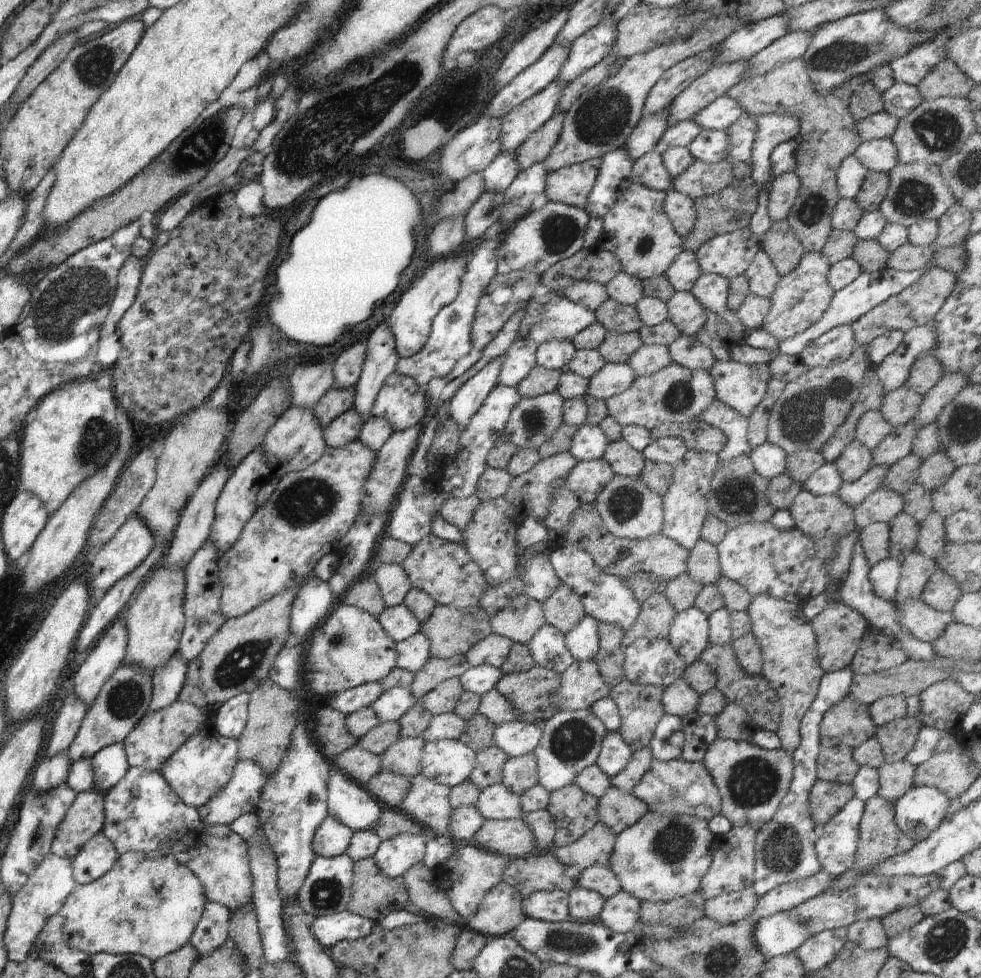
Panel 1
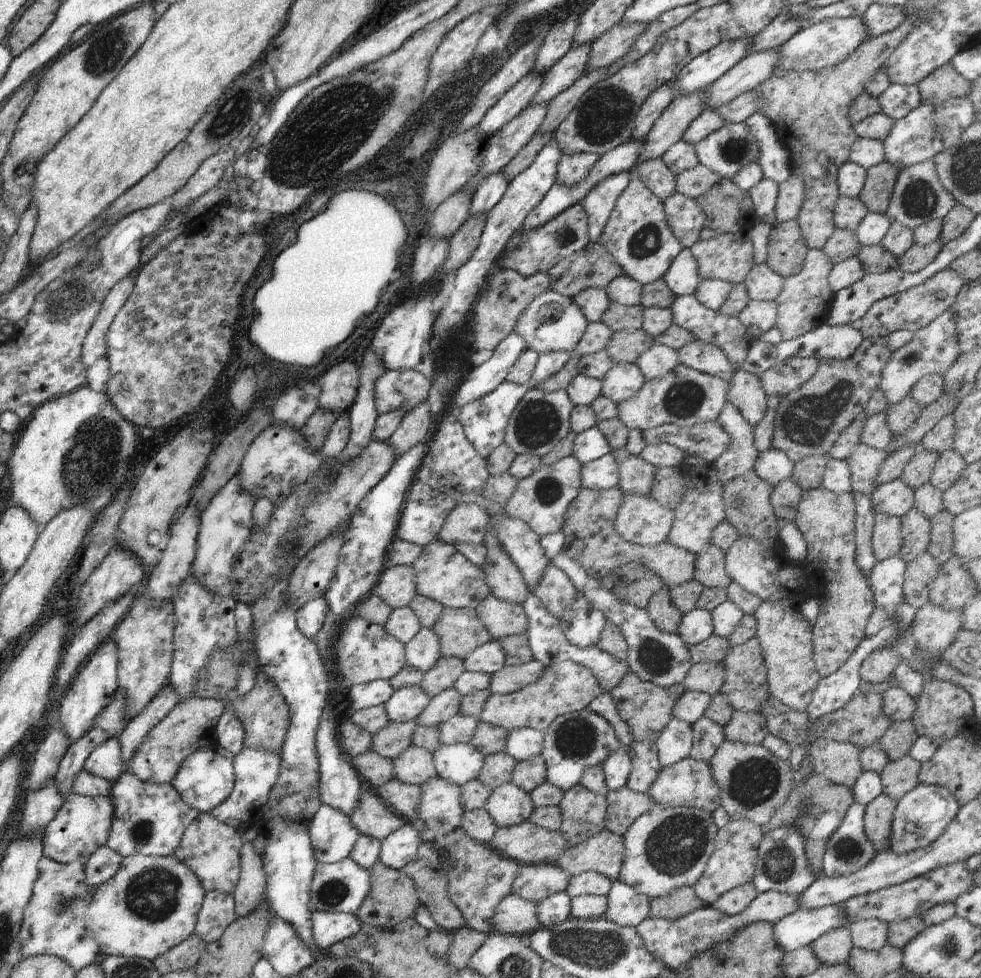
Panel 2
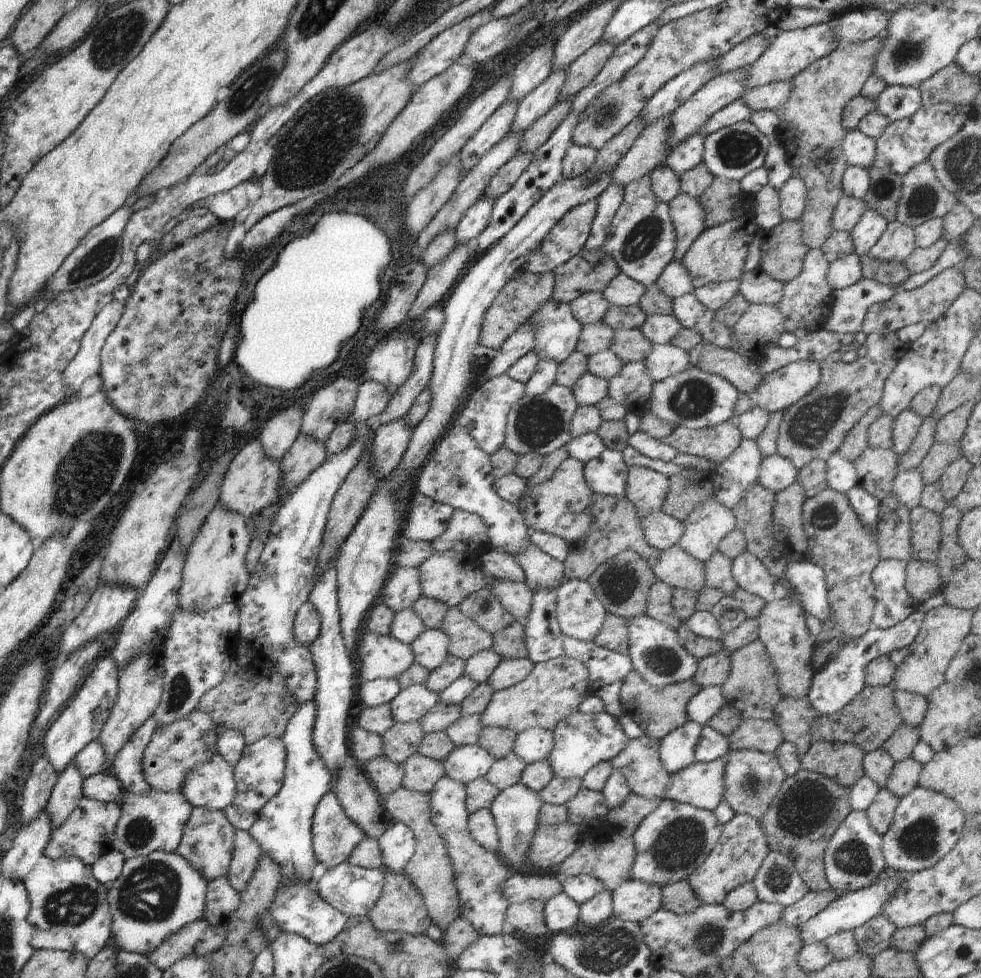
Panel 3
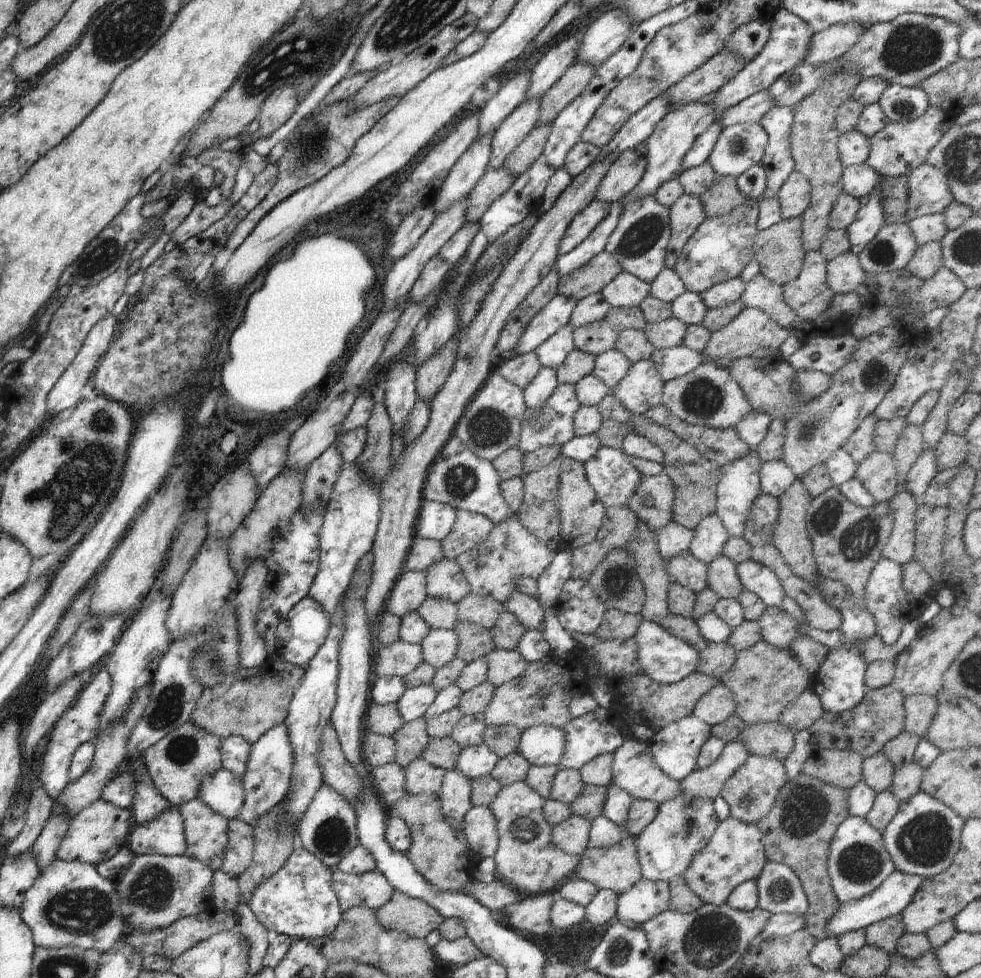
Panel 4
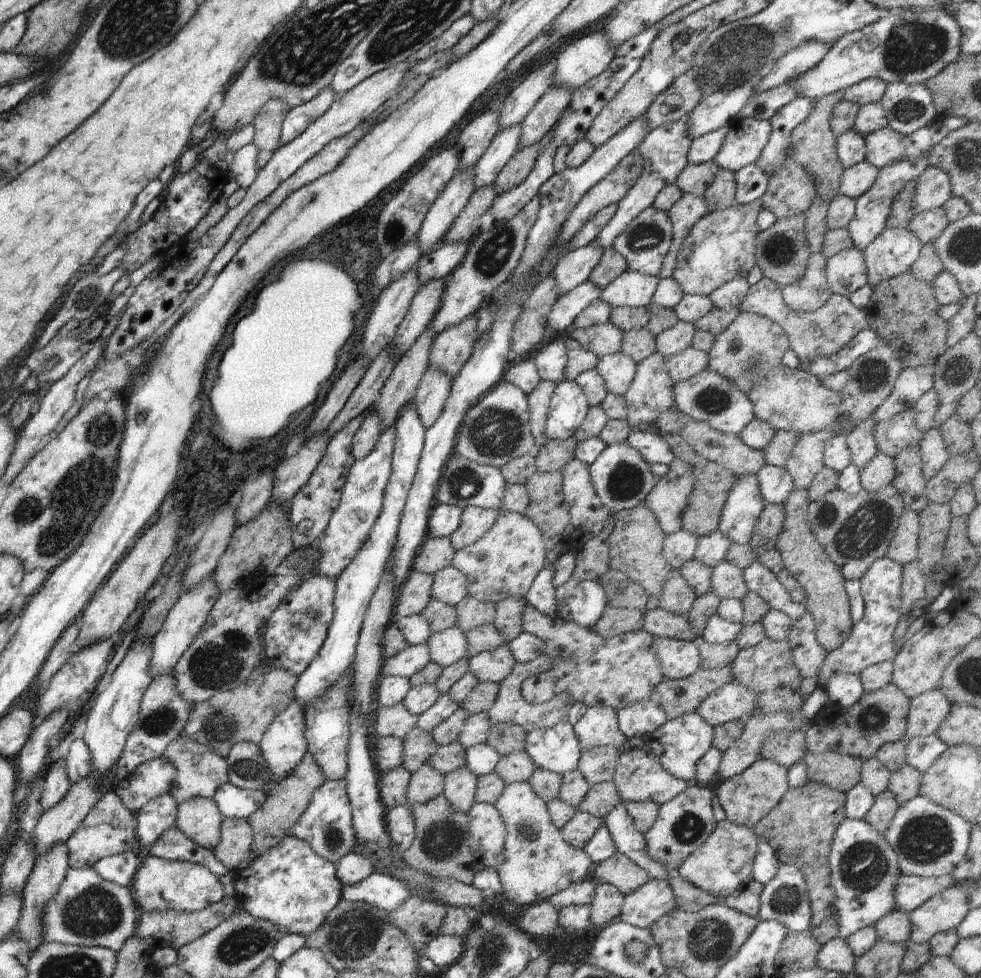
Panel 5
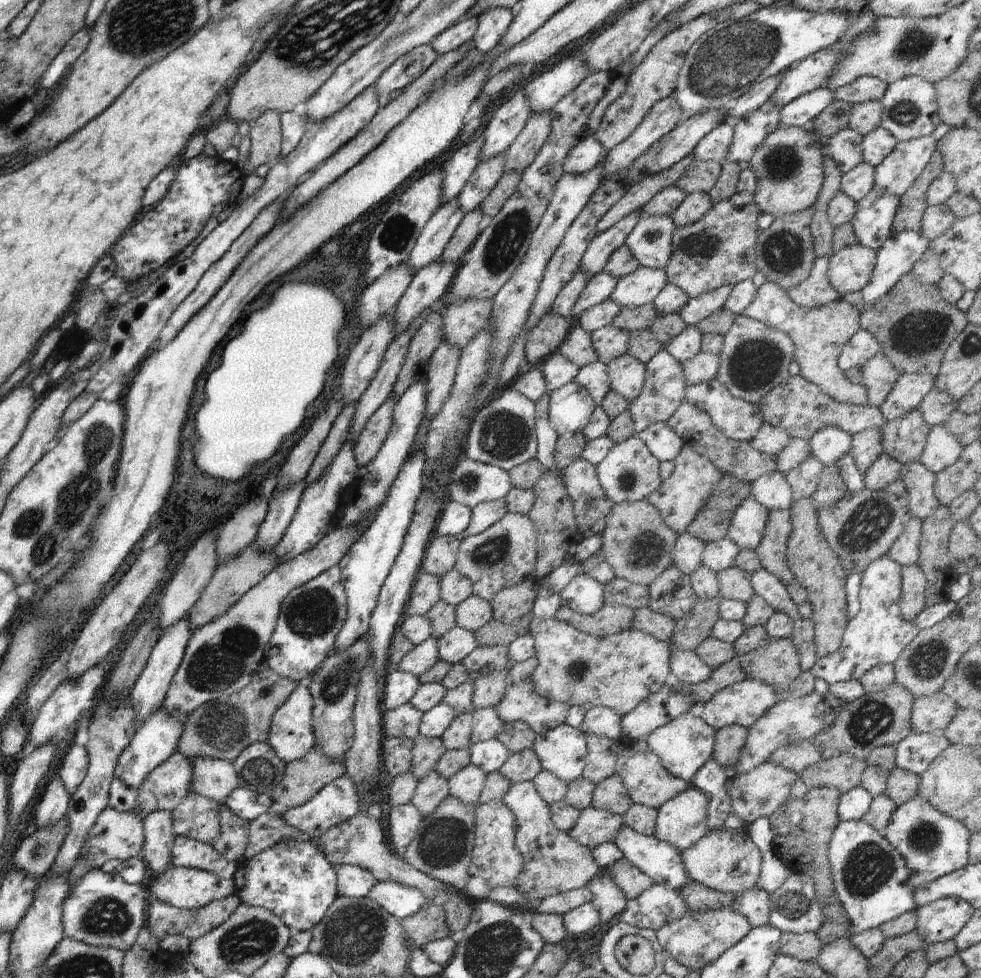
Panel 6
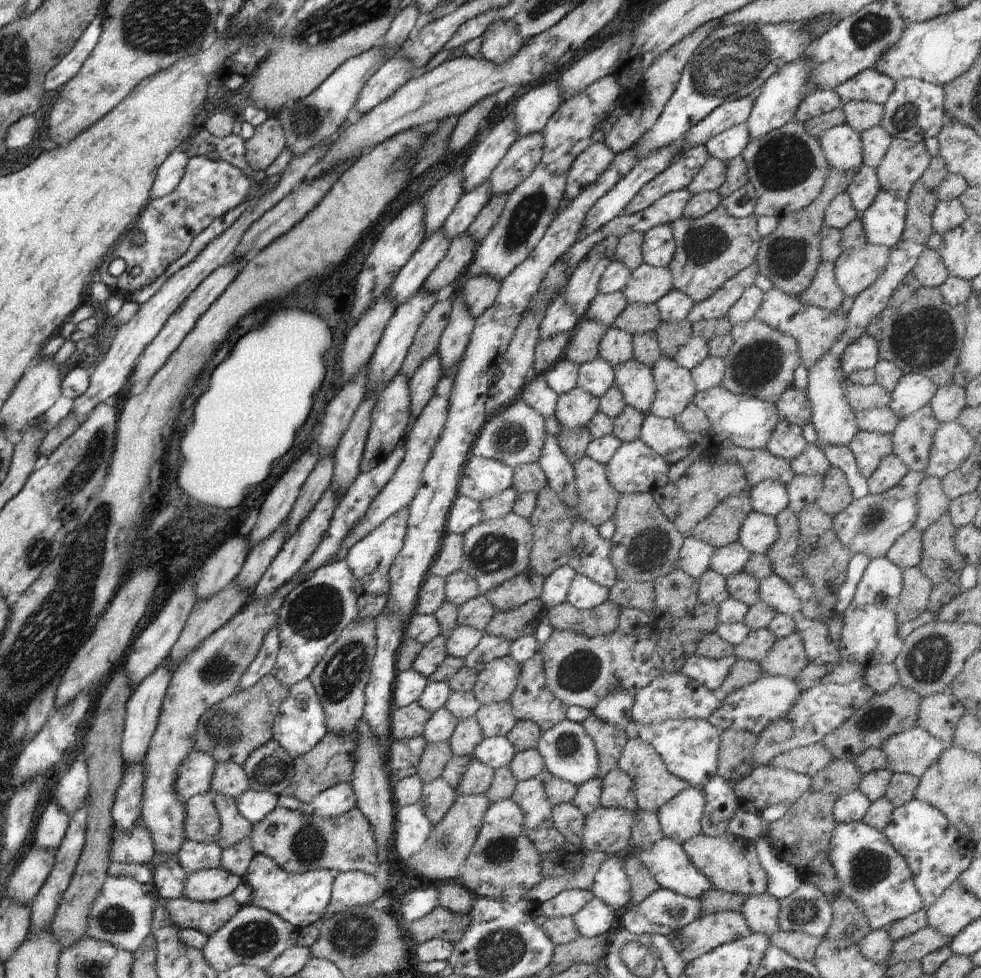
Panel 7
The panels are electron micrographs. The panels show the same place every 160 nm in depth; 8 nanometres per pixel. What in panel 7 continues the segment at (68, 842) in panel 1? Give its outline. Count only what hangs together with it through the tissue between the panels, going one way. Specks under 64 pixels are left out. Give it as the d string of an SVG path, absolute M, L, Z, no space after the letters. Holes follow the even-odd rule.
M141 823L128 828L128 832L118 832L115 827L113 830L109 854L111 862L152 864L155 845L151 833Z

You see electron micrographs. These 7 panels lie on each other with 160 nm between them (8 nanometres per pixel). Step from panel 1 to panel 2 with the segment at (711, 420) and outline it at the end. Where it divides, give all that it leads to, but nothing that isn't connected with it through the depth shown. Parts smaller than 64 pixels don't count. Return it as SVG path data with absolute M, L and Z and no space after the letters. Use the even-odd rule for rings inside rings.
M727 400L716 422L730 435L729 447L714 463L722 484L742 477L752 471L759 451L754 446L753 426L746 422L742 413Z

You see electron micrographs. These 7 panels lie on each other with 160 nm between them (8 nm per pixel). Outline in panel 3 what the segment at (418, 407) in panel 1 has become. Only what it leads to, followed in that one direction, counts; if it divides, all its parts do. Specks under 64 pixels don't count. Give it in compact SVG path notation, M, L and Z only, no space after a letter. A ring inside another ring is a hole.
M374 379L359 384L350 421L354 423L373 422L378 415L384 412L390 399L390 391Z

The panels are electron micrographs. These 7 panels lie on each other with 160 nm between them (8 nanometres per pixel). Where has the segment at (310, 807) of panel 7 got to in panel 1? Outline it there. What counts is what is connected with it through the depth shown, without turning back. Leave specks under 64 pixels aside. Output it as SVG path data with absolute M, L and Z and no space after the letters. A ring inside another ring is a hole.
M329 815L316 830L312 850L320 857L338 857L347 852L352 836L352 828Z

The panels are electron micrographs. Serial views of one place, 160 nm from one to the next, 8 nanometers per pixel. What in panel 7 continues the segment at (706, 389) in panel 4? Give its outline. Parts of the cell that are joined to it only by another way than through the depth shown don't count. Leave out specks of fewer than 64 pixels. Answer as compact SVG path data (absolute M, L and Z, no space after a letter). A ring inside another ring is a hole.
M721 385L697 392L693 404L704 412L705 418L711 423L711 436L731 443L732 446L750 450L766 450L772 432L781 421L778 408L771 402L747 395L734 395Z

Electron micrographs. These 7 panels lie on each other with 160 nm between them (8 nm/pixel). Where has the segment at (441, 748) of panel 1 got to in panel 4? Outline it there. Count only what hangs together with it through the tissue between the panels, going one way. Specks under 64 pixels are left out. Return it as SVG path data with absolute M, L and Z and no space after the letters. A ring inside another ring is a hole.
M476 745L461 750L456 769L472 780L491 775L498 762L499 757L485 745Z

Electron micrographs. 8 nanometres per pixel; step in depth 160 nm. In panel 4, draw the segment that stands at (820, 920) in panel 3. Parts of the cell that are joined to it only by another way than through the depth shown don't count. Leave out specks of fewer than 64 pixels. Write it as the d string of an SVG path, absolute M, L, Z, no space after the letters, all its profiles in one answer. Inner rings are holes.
M895 871L890 874L890 877L872 894L856 900L856 902L848 902L848 904L841 904L840 908L836 910L836 914L828 920L826 930L828 930L828 937L840 937L846 932L854 930L866 929L872 924L881 922L886 918L899 916L906 910L912 898L920 890L925 882L924 877L917 875L905 874Z

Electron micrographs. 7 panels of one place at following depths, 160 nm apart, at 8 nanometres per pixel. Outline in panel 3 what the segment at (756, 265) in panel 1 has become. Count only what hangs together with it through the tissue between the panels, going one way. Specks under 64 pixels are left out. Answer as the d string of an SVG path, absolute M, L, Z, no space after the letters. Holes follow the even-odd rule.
M759 266L739 278L739 292L749 303L759 305L777 306L783 297L783 285Z

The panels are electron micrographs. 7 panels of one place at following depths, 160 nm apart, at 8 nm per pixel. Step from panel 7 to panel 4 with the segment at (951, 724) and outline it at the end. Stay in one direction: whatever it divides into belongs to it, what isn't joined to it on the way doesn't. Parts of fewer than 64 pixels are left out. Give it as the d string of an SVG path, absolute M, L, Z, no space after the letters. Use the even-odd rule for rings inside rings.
M905 696L905 731L922 739L936 716L938 706L936 696Z

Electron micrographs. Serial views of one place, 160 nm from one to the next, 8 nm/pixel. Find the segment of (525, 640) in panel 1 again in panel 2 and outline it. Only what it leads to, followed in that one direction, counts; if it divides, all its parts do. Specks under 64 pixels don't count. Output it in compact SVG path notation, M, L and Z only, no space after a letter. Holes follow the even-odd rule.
M488 595L475 608L477 616L493 639L527 632L527 616L523 606L494 595Z

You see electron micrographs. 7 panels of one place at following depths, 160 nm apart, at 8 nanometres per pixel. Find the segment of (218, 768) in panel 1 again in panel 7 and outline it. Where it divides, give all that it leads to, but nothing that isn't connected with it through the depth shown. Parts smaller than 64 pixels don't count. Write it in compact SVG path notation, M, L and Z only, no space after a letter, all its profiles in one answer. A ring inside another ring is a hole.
M251 789L236 799L240 814L251 824L264 820L272 810L279 806L277 801L278 796L272 794L272 792L254 791Z

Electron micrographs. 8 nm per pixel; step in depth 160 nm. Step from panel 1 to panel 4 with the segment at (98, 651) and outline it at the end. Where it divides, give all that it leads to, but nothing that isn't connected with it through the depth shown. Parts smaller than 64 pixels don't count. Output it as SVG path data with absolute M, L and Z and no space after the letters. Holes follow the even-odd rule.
M102 669L94 676L94 680L79 693L74 705L68 708L60 716L60 720L56 722L52 730L52 736L50 736L50 742L46 746L46 752L42 756L42 764L40 764L40 768L42 768L42 772L40 772L41 784L48 797L53 801L60 796L70 782L68 772L76 748L87 741L93 742L98 736L96 728L98 728L98 722L100 722L100 712L104 708L106 698L110 696L111 687L112 680L108 672Z

